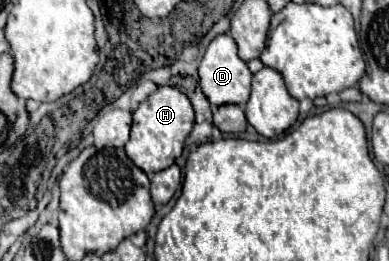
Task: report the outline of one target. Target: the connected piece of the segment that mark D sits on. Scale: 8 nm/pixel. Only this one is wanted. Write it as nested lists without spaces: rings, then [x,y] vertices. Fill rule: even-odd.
[[[228,33],[218,35],[216,39],[212,39],[212,43],[206,49],[204,59],[200,61],[198,73],[200,73],[200,87],[202,87],[204,95],[208,97],[208,101],[212,105],[220,107],[220,105],[234,103],[234,105],[240,105],[242,111],[244,111],[246,101],[250,97],[250,79],[252,79],[252,73],[250,73],[248,65],[238,57],[236,41]]]

